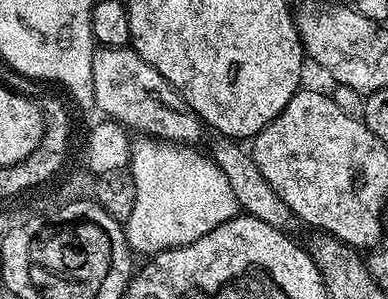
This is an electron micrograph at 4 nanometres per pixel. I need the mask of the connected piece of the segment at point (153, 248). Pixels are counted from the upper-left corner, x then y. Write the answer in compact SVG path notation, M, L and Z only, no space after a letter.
M148 137L132 142L129 179L134 202L123 224L124 235L134 254L143 253L143 256L150 257L170 248L191 244L205 233L211 232L217 225L224 224L240 214L239 202L225 178L225 173L204 152L201 154L195 150L197 149L189 145L159 142Z

